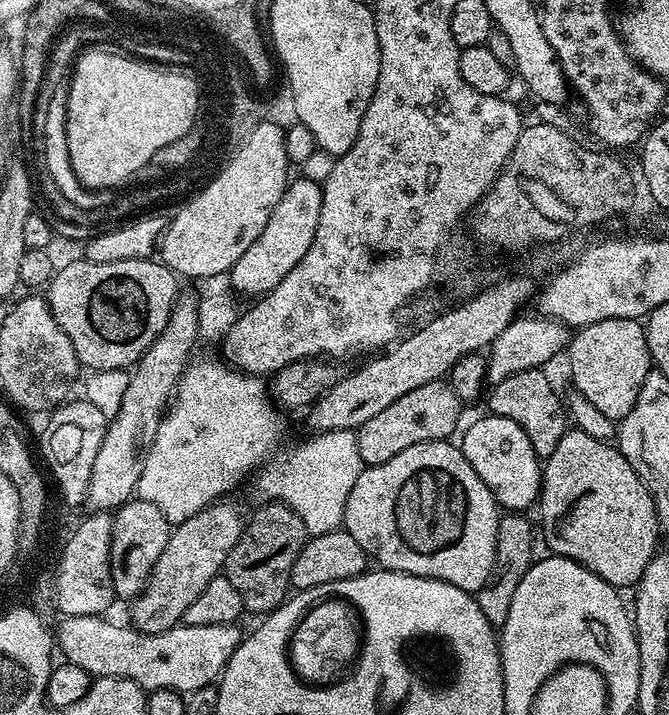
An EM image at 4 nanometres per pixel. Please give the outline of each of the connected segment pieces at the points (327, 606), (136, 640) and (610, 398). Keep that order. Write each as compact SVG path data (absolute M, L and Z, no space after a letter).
M333 598L309 609L297 624L289 641L289 663L305 683L324 686L331 683L351 659L353 661L357 657L359 649L360 630L353 609L345 601Z
M65 616L54 628L54 640L67 663L82 666L94 678L109 676L110 678L126 678L133 680L145 693L157 692L169 688L181 694L194 690L202 690L202 686L216 684L219 681L228 659L234 654L242 639L242 632L236 629L235 623L230 624L186 624L179 623L176 627L159 632L146 634L138 632L131 626L123 628L120 624L108 620L104 616Z
M606 318L602 322L588 324L579 329L569 339L566 349L568 368L572 371L575 391L580 392L598 411L606 414L606 418L617 422L626 418L630 410L634 410L634 402L638 402L638 390L642 390L642 382L646 382L648 373L653 371L652 359L646 346L646 334L640 320L630 318Z

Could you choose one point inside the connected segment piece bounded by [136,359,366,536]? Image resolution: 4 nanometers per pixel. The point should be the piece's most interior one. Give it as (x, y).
(221, 425)

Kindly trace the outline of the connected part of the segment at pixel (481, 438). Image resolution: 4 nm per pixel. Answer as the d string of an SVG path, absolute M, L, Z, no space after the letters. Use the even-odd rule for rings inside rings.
M484 414L464 432L464 441L459 441L466 462L474 466L474 474L486 482L490 494L494 494L497 505L512 514L520 514L540 499L540 481L542 479L542 460L534 454L526 430L510 418Z

